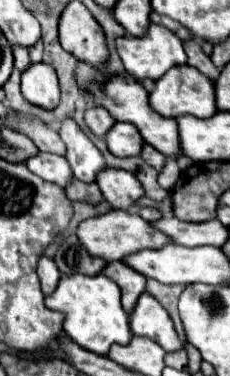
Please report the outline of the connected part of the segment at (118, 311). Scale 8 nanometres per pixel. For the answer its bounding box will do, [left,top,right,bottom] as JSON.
[46,274,132,356]

